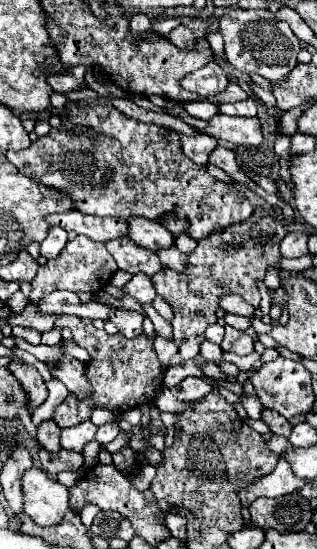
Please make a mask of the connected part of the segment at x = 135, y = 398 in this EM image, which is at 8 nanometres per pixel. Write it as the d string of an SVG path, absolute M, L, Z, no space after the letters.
M62 315L56 321L56 327L70 327L74 341L88 351L90 361L86 363L86 379L92 385L92 395L86 399L78 399L72 393L54 409L54 421L58 427L70 427L78 425L80 421L90 419L92 409L108 409L114 415L120 415L128 409L134 409L136 405L144 405L148 401L154 401L162 391L162 379L164 379L164 367L160 365L156 351L152 347L152 341L144 335L126 339L122 333L108 335L104 329L94 329L94 325L84 325L74 315Z

